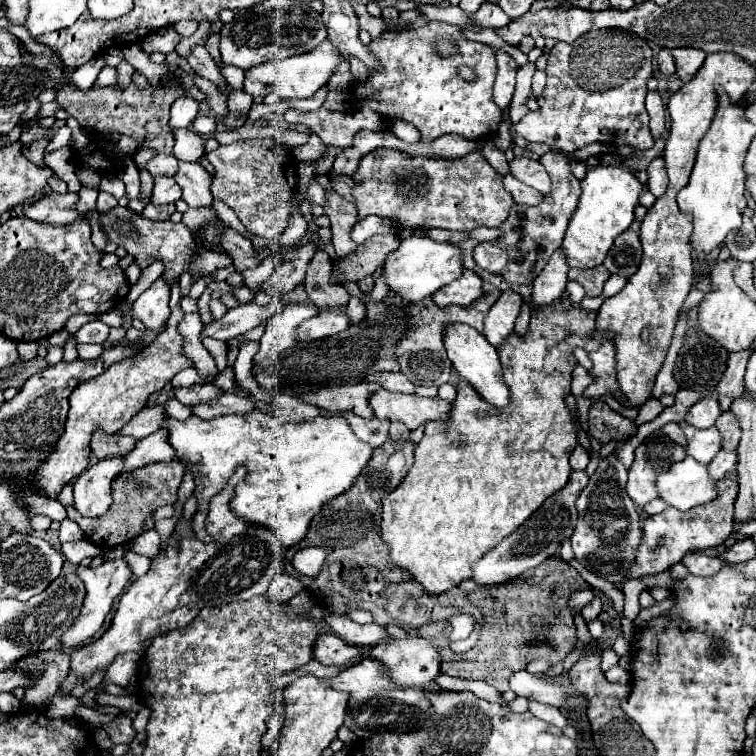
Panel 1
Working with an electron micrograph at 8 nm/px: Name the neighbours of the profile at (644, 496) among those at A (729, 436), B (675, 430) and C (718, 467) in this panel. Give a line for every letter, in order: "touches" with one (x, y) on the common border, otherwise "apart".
A: apart
B: touches (672, 439)
C: apart

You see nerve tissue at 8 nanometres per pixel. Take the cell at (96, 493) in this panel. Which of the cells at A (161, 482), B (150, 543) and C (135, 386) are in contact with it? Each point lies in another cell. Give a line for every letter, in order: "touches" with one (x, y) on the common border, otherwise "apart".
A: touches (108, 506)
B: apart
C: touches (84, 470)

